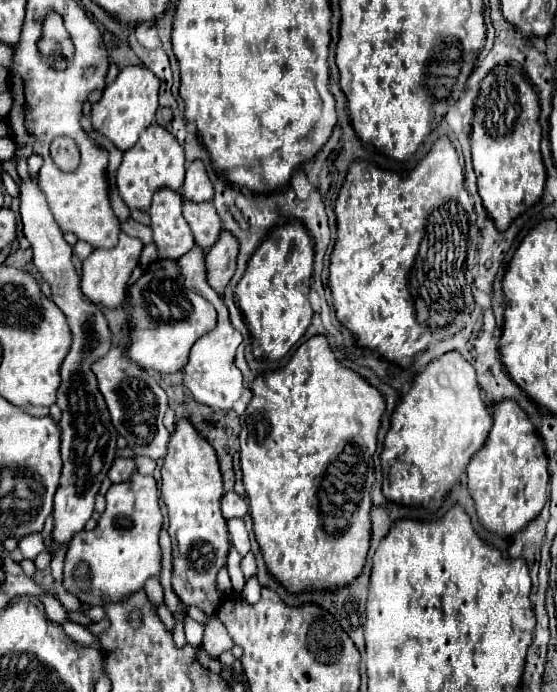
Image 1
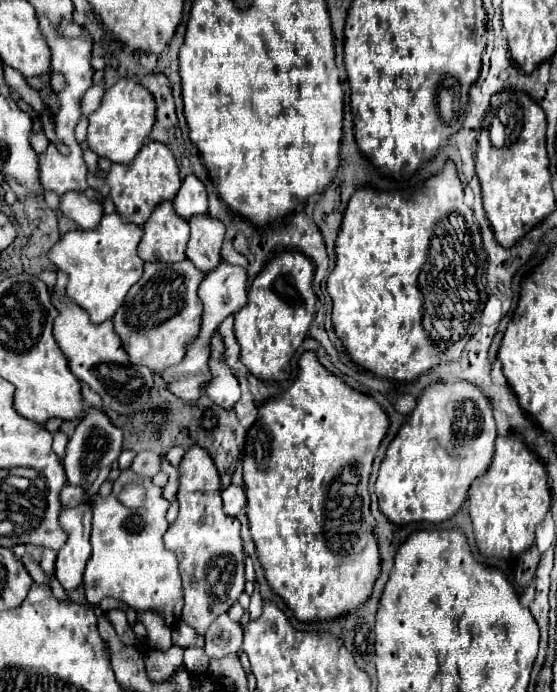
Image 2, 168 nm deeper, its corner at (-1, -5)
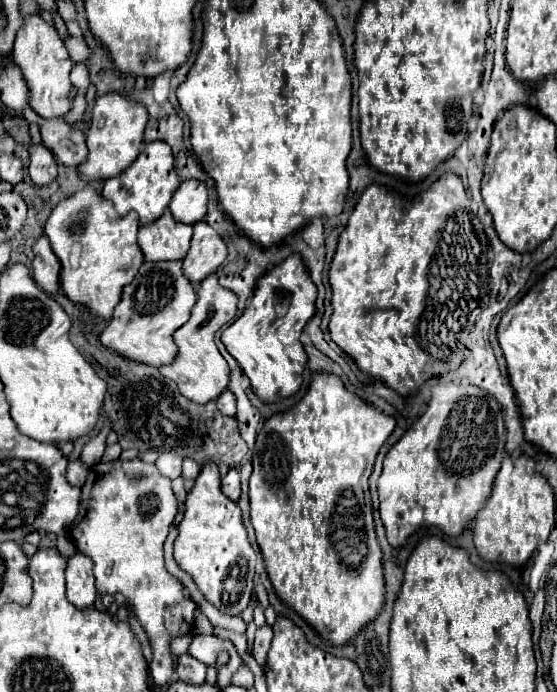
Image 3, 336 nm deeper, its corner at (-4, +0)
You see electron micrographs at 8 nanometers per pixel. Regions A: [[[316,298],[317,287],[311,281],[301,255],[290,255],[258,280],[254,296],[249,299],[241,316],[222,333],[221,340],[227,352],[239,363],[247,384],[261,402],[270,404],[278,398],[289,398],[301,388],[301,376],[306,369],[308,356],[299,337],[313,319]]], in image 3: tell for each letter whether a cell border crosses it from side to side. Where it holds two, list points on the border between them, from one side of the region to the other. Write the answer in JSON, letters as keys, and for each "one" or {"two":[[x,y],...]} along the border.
{"A":"one"}

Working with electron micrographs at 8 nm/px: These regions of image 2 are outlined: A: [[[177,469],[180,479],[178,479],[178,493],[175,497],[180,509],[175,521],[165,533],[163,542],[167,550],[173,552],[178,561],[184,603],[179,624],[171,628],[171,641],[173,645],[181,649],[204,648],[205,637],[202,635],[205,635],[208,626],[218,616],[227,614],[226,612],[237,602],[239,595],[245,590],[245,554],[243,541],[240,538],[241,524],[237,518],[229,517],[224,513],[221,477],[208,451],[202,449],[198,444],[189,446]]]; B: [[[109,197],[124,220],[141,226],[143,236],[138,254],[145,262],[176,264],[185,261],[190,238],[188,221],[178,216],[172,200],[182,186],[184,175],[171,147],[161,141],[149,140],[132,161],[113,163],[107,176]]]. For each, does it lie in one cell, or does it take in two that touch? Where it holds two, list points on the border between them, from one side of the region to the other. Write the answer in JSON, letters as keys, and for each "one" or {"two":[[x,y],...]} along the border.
{"A":{"two":[[180,620],[191,627],[201,635]]},"B":{"two":[[171,201],[162,200],[152,210],[143,226]]}}

